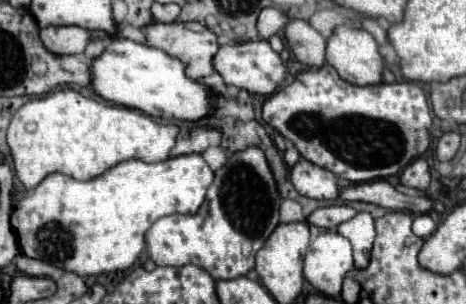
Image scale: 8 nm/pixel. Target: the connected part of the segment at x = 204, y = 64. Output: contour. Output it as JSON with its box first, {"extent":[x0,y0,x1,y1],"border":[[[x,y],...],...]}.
{"extent":[142,21,218,81],"border":[[[150,21],[148,25],[142,27],[142,31],[146,35],[146,45],[162,49],[170,57],[176,57],[176,59],[180,59],[186,65],[186,77],[190,77],[194,81],[200,81],[202,77],[206,77],[206,75],[210,75],[214,71],[212,57],[218,51],[218,37],[208,27],[204,27],[204,25],[196,23],[196,21],[170,23],[170,25],[164,25],[164,23],[158,23],[158,21]]]}

